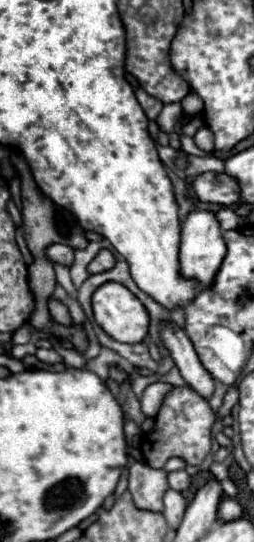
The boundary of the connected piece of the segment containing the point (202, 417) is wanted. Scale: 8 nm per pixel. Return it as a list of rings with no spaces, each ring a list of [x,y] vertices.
[[[175,387],[163,401],[159,415],[155,417],[155,429],[141,439],[141,451],[149,467],[163,469],[165,461],[171,457],[181,457],[189,465],[199,465],[211,451],[211,427],[215,423],[215,413],[211,411],[207,399],[195,393],[191,387]]]

